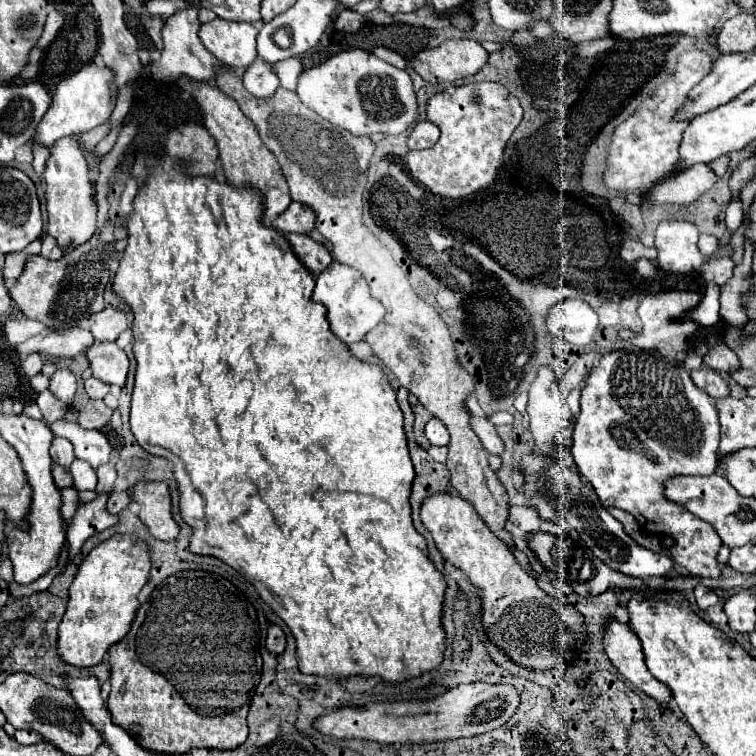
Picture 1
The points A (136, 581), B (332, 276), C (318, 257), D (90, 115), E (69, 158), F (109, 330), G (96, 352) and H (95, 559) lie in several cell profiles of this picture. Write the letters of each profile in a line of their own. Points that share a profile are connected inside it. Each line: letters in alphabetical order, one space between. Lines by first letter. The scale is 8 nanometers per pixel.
A H
B
C
D
E
F
G

